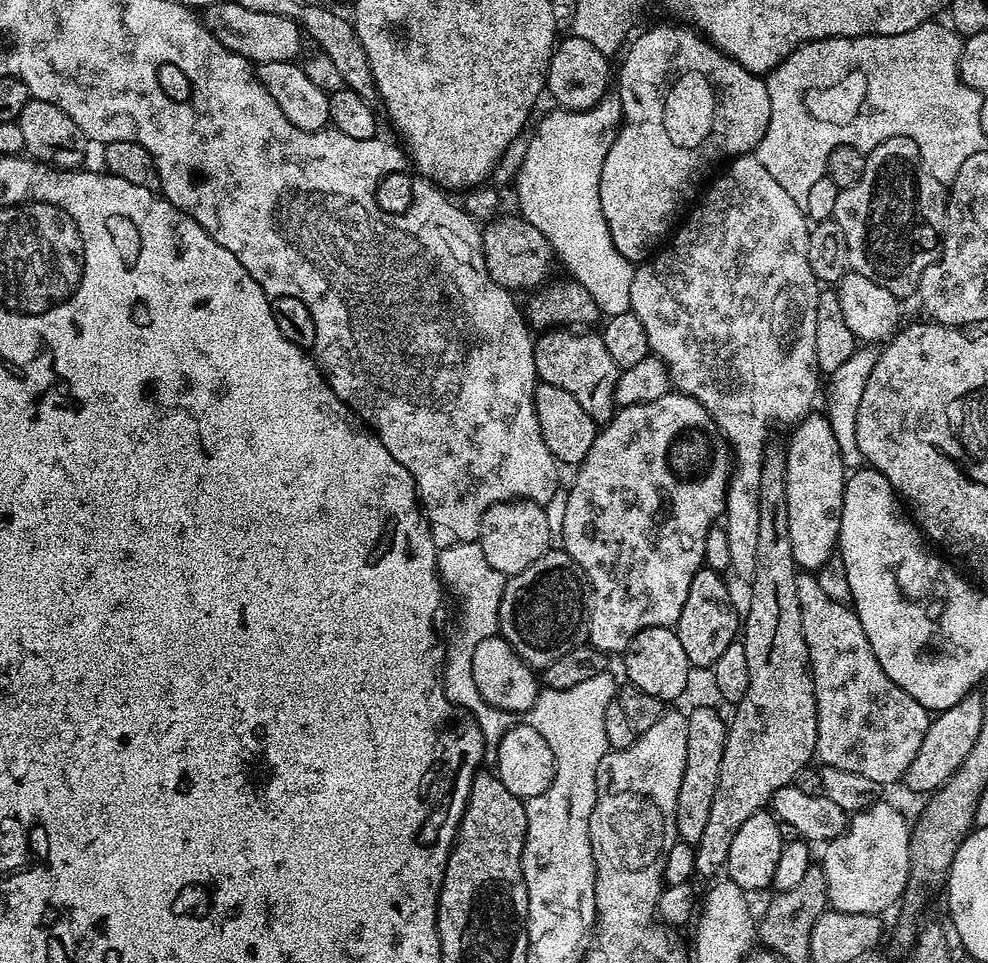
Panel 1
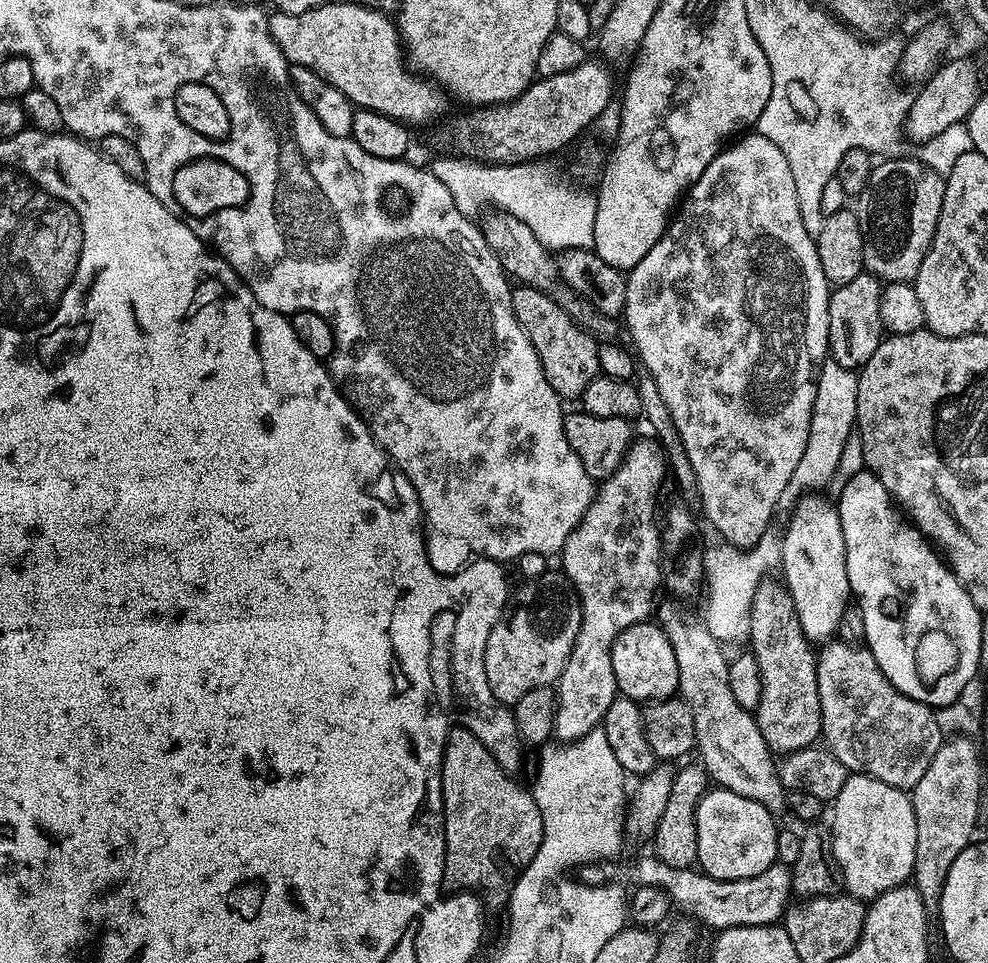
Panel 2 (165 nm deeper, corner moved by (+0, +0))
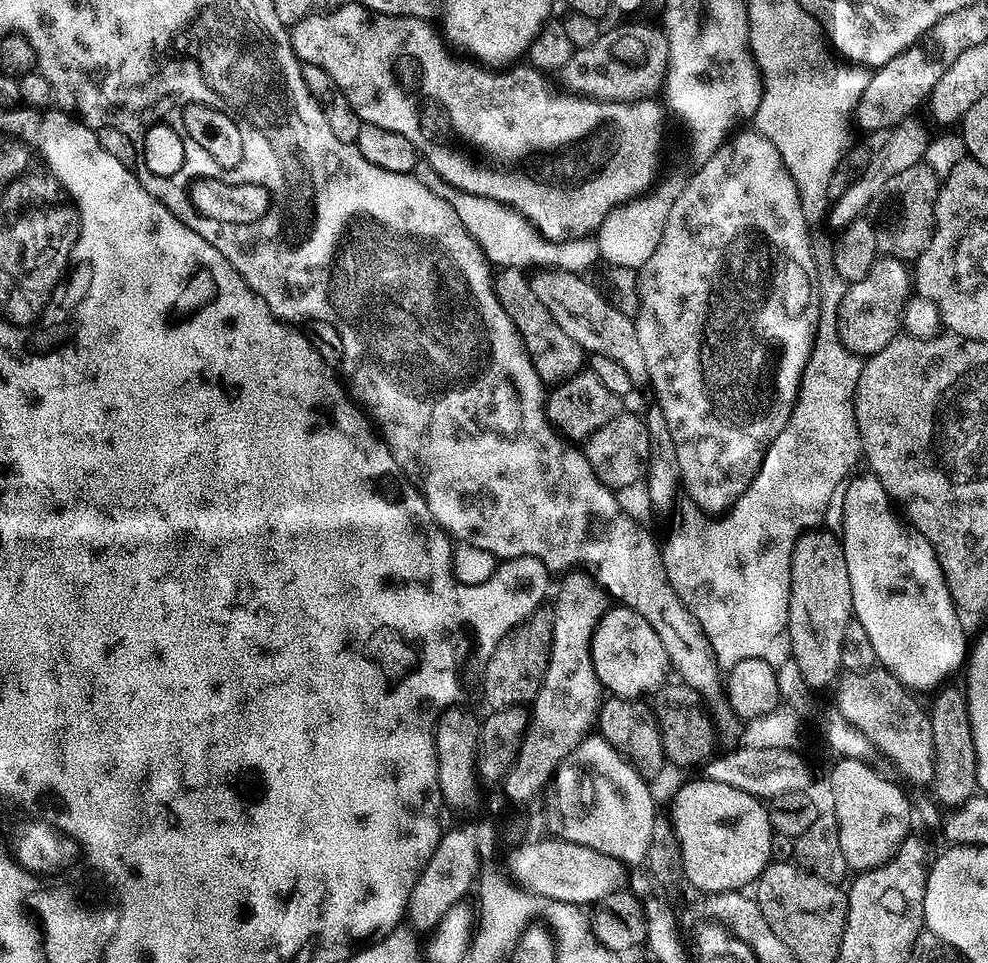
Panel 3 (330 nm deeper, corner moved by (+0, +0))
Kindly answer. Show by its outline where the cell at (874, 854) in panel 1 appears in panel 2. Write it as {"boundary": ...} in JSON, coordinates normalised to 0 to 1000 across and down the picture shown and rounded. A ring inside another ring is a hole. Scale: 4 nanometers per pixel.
{"boundary":[[[862,804],[841,839],[842,882],[857,929],[882,937],[897,924],[922,915],[929,858],[925,854],[922,826],[916,819],[897,816],[897,812],[884,806]]]}

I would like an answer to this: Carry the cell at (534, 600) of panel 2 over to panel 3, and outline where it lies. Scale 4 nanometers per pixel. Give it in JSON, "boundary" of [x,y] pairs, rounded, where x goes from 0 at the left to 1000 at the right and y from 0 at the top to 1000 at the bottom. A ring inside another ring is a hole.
{"boundary":[[[544,638],[521,652],[504,670],[490,698],[488,720],[495,736],[525,735],[541,728],[553,704],[553,692],[559,674],[559,645],[554,639]]]}

